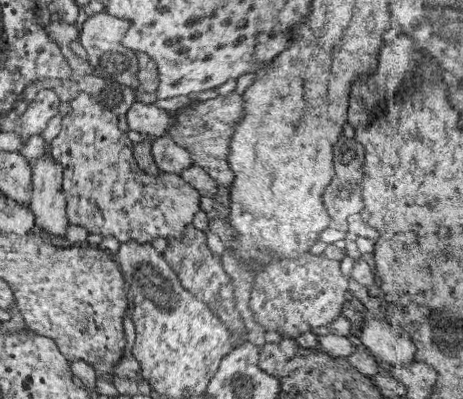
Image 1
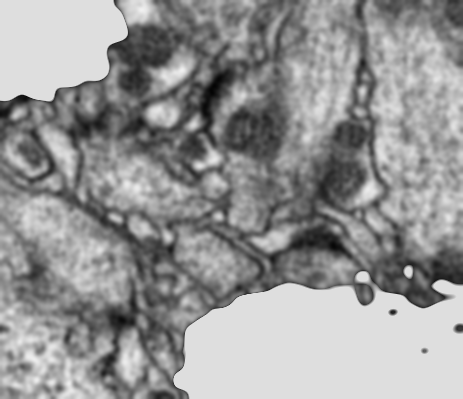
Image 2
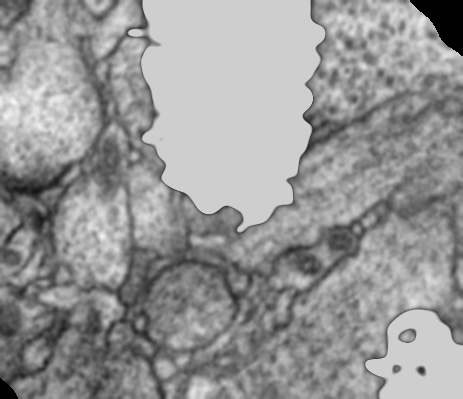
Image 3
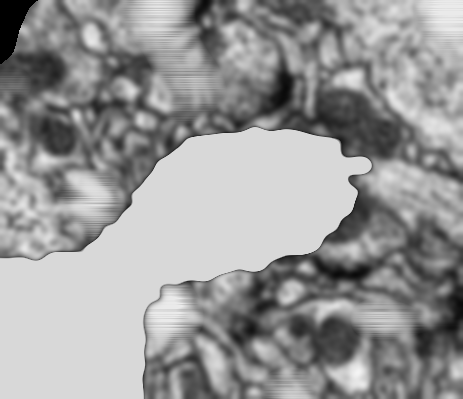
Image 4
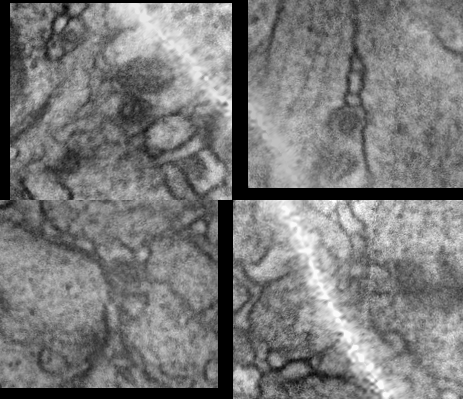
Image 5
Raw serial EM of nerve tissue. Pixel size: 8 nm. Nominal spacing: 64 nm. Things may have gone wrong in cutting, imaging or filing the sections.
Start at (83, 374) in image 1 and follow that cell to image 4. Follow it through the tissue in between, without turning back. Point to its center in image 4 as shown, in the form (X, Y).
(76, 228)

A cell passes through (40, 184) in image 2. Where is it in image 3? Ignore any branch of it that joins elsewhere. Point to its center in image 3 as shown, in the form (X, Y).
(83, 23)

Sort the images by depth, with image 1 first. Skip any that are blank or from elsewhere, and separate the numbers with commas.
1, 3, 5, 2, 4

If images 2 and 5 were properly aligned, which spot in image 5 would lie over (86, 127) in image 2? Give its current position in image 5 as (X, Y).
(77, 163)

